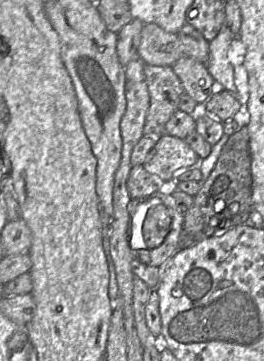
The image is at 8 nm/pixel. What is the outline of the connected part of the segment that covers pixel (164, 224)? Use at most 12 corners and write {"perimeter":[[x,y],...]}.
{"perimeter":[[164,204],[144,207],[143,237],[157,248],[170,232],[172,216]]}

